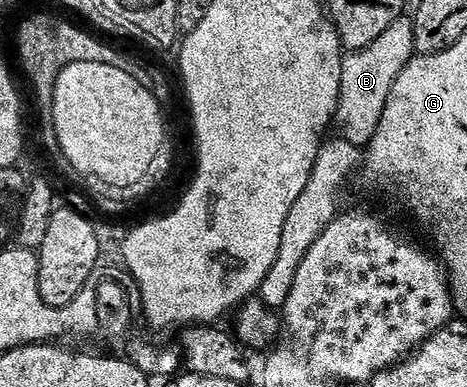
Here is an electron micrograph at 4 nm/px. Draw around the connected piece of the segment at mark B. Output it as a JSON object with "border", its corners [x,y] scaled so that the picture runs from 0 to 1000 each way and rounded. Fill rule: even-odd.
{"border":[[[878,44],[852,47],[790,124],[749,132],[737,147],[730,176],[730,238],[726,266],[717,282],[713,326],[724,354],[747,372],[782,382],[799,362],[807,341],[807,320],[816,320],[816,289],[824,289],[824,269],[833,258],[833,238],[842,238],[842,217],[850,196],[874,171],[889,137],[889,62]]]}

